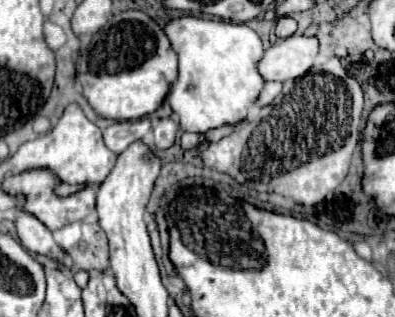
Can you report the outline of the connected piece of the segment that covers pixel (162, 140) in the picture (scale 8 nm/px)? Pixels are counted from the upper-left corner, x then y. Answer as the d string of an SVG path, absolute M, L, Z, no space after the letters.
M171 118L159 120L159 124L153 128L153 144L157 146L157 150L165 150L175 142L177 136L177 126L173 124Z

